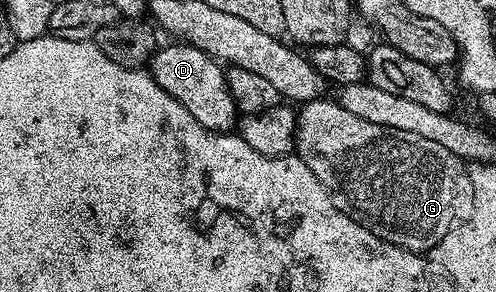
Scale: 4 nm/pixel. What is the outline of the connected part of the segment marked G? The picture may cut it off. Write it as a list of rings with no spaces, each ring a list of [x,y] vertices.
[[[340,101],[307,102],[297,116],[296,153],[311,168],[314,178],[325,185],[333,203],[359,226],[364,226],[374,239],[401,246],[404,250],[424,252],[435,248],[454,226],[473,217],[473,176],[465,159],[447,152],[443,144],[415,136],[415,132],[399,132],[399,128],[383,128],[371,124],[342,108]]]

